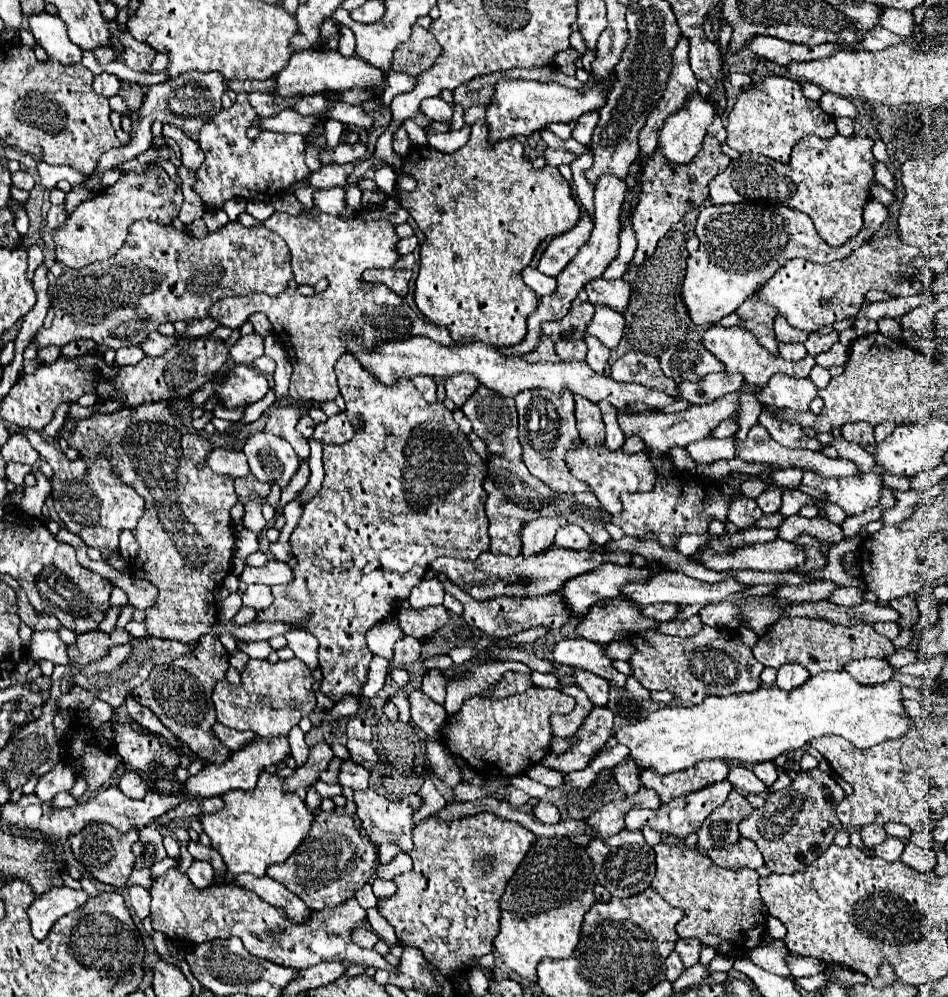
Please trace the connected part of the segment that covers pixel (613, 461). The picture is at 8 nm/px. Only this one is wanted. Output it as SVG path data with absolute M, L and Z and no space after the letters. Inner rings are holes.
M581 441L579 449L567 451L565 461L567 461L567 467L571 469L573 477L589 483L593 493L601 501L603 509L609 511L611 515L615 515L615 513L619 513L623 509L621 501L619 501L619 495L623 491L631 491L631 493L635 493L635 491L651 491L653 485L655 485L655 469L651 465L651 459L649 459L647 451L641 451L641 453L625 453L623 449L609 451L605 447L605 443L591 449L589 445L585 445L585 441Z

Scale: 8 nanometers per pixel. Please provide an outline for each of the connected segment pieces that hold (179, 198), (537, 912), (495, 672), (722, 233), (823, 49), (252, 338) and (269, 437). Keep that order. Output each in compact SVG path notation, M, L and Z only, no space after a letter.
M151 167L147 173L127 173L119 181L99 193L97 197L81 203L65 221L65 225L53 233L55 253L67 267L79 269L95 261L113 257L127 237L127 229L137 219L157 221L161 225L173 223L183 205L183 193L175 181L161 167Z
M537 837L531 849L527 851L525 859L521 861L519 869L515 875L509 879L505 895L501 899L501 931L495 937L495 949L501 957L501 961L517 971L521 977L527 977L529 981L537 981L535 967L543 959L565 959L573 953L573 949L579 943L579 933L581 933L581 923L583 915L589 911L589 907L597 901L595 899L595 885L599 883L595 873L593 873L593 863L591 857L585 851L585 845L575 845L567 837Z
M485 661L471 665L461 677L447 683L445 711L447 715L455 715L461 709L461 703L469 697L487 697L491 693L491 685L503 677L505 671L521 671L531 673L531 669L517 661Z
M869 199L863 211L865 219L861 233L841 247L829 247L817 235L813 221L805 213L785 205L767 207L759 203L739 203L703 207L695 229L701 245L687 259L687 273L681 289L691 321L695 325L713 327L719 319L733 313L751 293L755 293L763 281L769 281L789 259L801 257L813 263L833 263L849 257L859 245L871 239L887 219L887 207L875 199Z
M753 37L747 47L755 55L759 55L771 63L777 63L777 65L787 65L791 61L823 59L835 51L841 51L841 47L835 43L823 43L817 47L807 47L807 45L787 43L787 41L781 41L777 37Z
M257 333L241 335L239 341L231 347L231 357L235 359L235 363L251 365L261 355L263 355L263 337Z
M267 431L253 433L243 445L243 453L249 459L251 473L259 481L277 483L281 489L289 485L299 469L299 459L293 447Z

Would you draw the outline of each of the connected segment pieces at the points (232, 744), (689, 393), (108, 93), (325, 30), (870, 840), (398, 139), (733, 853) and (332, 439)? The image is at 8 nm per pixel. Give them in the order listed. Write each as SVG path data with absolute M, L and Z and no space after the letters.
M215 723L215 737L219 737L219 741L227 747L227 749L241 749L243 745L247 745L249 741L255 739L255 733L251 731L237 731L231 727L225 727L221 723Z
M711 373L707 375L703 381L699 383L681 383L679 391L683 393L683 397L693 403L693 405L703 405L703 403L711 403L727 393L737 391L743 385L743 375L735 373Z
M101 73L101 75L97 75L95 81L93 81L95 93L97 93L97 95L103 95L103 97L107 97L107 99L113 97L113 95L117 95L119 85L121 85L119 77L117 77L117 75L109 75L109 73Z
M327 19L323 23L323 27L321 27L321 41L323 41L325 49L337 49L339 29L337 29L337 23L333 19Z
M865 825L861 829L861 841L863 841L863 847L867 847L867 849L873 849L875 845L883 843L885 837L887 837L887 833L881 825Z
M401 127L395 131L395 137L393 137L393 149L402 157L405 157L409 153L409 147L411 147L411 141L409 141L409 135L407 131Z
M739 839L735 845L727 845L723 849L711 849L707 851L709 859L725 869L741 869L751 867L757 869L763 865L763 857L757 849L757 845L751 839Z
M341 411L333 417L329 417L325 423L317 425L315 427L315 433L313 437L321 443L345 443L353 437L353 425L351 421L347 419L347 415Z

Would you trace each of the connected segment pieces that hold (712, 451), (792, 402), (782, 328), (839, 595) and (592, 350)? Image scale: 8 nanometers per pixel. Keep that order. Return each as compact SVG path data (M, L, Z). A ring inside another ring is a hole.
M703 439L686 446L692 459L701 465L711 465L719 459L733 459L735 457L735 441L733 439Z
M773 375L771 387L787 387L787 409L807 411L809 403L817 397L817 385L807 379L791 379L787 375Z
M779 315L775 317L773 329L775 329L777 339L783 341L783 343L791 343L791 341L795 341L795 343L805 343L807 337L809 337L807 331L801 331L801 329L795 329L795 327L787 325L787 321L785 321L783 317L779 317Z
M837 587L829 599L841 607L855 607L863 601L863 591L855 589L855 587Z
M585 335L585 341L587 341L587 347L589 347L587 365L589 365L595 373L603 373L603 367L605 367L605 363L609 361L611 349L607 349L597 337L591 337L591 335Z

